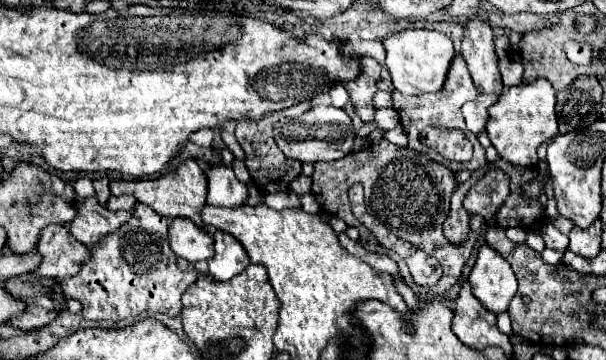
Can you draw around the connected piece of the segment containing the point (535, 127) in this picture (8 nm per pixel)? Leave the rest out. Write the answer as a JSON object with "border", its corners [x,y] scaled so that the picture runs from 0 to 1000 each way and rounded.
{"border":[[[888,217],[875,233],[858,233],[838,244],[832,261],[825,261],[822,283],[805,300],[805,383],[812,406],[822,417],[822,428],[855,461],[884,461],[888,433],[884,411],[921,372],[921,333],[914,311],[917,289],[917,256],[911,233],[898,217]]]}

